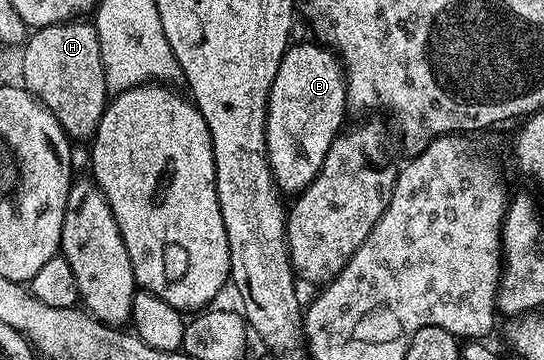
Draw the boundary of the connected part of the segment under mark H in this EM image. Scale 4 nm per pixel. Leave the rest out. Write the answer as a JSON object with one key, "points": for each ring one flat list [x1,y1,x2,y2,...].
{"points":[[71,20,55,26,35,29,27,37,20,53,22,53,21,85,48,107,52,116,56,116,56,120,64,128,67,136,74,140,77,138,93,139,94,130,98,127,100,116,104,116,108,101,104,69,100,60,100,43,97,40,97,30,93,21]]}

